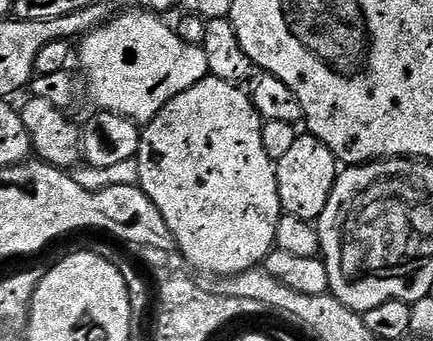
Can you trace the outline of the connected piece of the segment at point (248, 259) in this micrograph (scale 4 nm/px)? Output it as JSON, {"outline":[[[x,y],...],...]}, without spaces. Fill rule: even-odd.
{"outline":[[[207,75],[194,86],[190,86],[190,90],[178,94],[143,129],[140,137],[140,154],[136,157],[136,161],[140,175],[139,188],[149,196],[154,205],[158,206],[159,213],[162,214],[166,225],[170,226],[170,230],[173,231],[174,238],[177,240],[179,255],[184,255],[189,269],[197,268],[200,272],[209,272],[212,278],[237,276],[263,265],[265,258],[276,247],[276,231],[282,215],[278,198],[276,165],[266,154],[266,149],[262,147],[262,121],[259,114],[256,113],[255,106],[252,105],[252,99],[248,97],[248,93],[243,87],[219,80],[217,76]]]}

